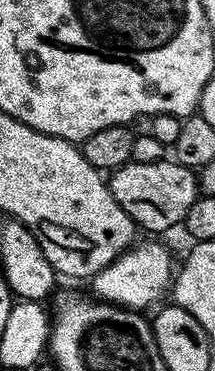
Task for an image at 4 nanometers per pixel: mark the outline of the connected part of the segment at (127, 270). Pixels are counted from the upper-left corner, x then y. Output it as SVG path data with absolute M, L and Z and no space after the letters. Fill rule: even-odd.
M148 238L145 244L139 244L139 242L133 243L127 252L123 252L117 260L110 262L110 266L106 266L98 275L91 277L91 295L101 302L119 304L121 308L148 310L144 308L150 307L149 309L151 309L153 305L157 303L155 300L158 299L167 288L169 291L170 285L174 280L174 264L172 268L172 256L168 253L167 246L164 244L155 244L152 240L155 239Z

